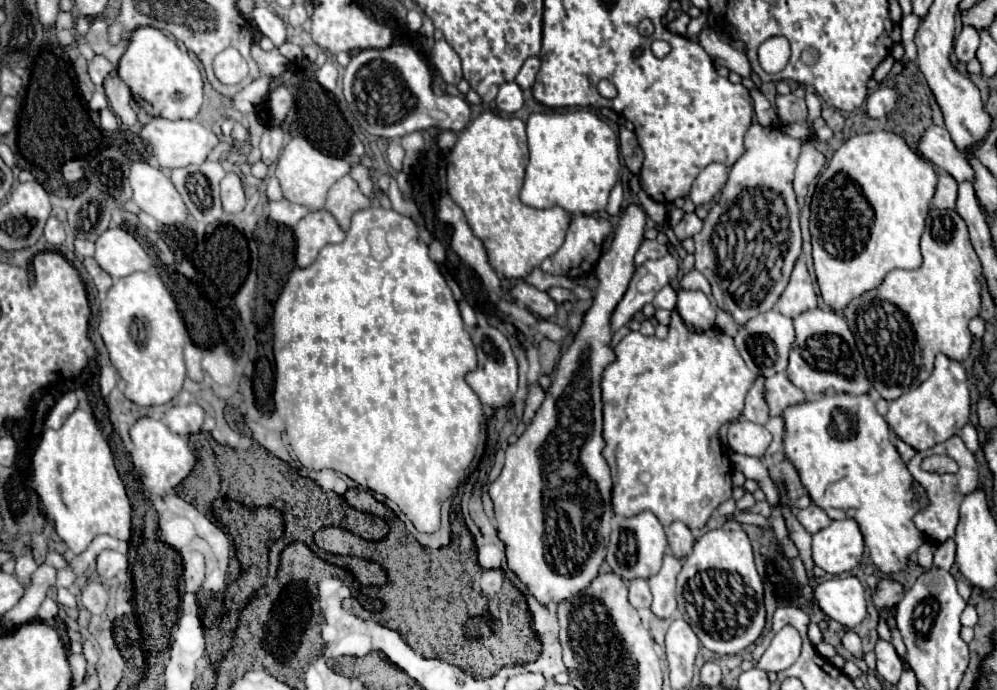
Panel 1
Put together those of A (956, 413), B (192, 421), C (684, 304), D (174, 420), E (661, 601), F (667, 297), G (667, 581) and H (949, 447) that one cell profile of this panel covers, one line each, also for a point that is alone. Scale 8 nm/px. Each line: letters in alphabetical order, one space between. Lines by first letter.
A
B D
C
E G
F
H

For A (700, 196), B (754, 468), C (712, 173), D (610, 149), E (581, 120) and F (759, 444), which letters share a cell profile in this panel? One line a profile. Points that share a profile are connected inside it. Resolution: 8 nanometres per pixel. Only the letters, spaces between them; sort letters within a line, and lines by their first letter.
A C
B
D E
F

